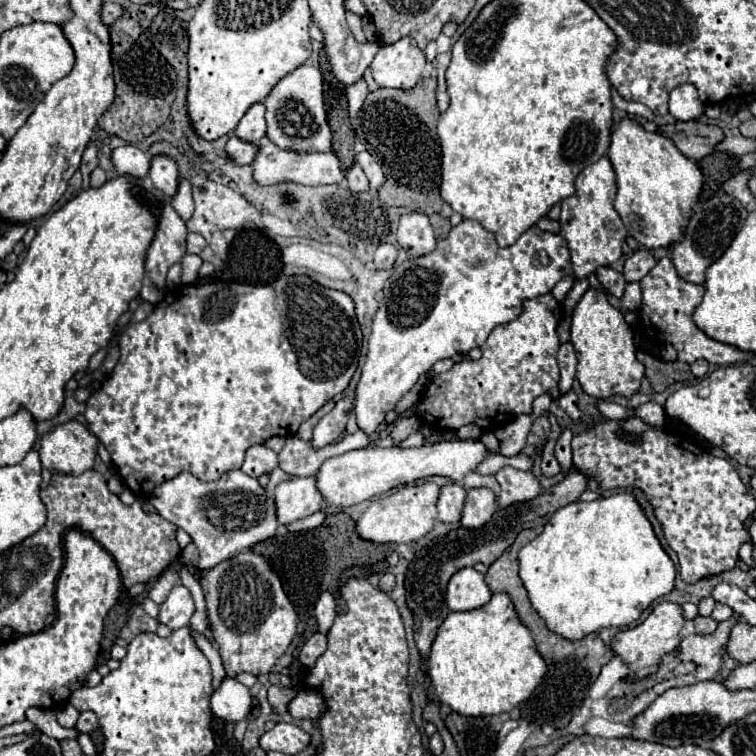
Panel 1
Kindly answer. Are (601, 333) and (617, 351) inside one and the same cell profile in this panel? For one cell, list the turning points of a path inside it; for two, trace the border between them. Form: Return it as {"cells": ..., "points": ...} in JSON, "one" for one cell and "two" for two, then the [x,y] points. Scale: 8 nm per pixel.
{"cells":"one","points":[[609,341]]}

